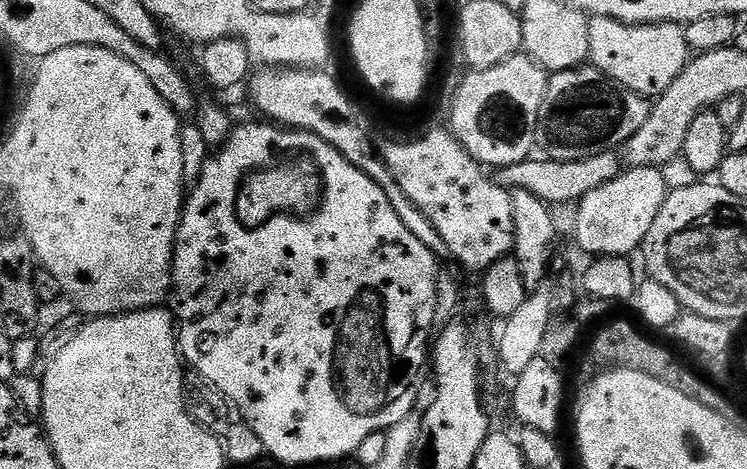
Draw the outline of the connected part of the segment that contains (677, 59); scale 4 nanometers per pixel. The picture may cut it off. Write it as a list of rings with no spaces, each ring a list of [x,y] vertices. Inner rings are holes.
[[[597,16],[589,19],[591,63],[600,71],[605,72],[610,79],[624,88],[634,90],[645,98],[659,98],[684,72],[690,59],[690,49],[686,42],[684,28],[679,24],[626,24],[622,20],[614,20],[611,16]]]

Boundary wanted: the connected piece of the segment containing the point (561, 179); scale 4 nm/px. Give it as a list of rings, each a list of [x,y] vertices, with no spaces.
[[[610,151],[599,152],[581,160],[558,160],[555,158],[536,160],[537,158],[529,158],[514,166],[499,169],[498,182],[503,188],[509,190],[513,188],[526,190],[530,194],[534,194],[534,198],[543,200],[549,206],[572,203],[575,205],[583,200],[586,194],[590,194],[590,190],[598,190],[598,186],[602,186],[620,175],[622,165],[620,165],[620,160],[616,155],[615,151]]]

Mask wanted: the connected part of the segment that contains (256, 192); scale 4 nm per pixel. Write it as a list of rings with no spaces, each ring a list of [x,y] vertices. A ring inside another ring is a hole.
[[[308,160],[294,164],[279,164],[266,169],[257,169],[241,181],[240,192],[236,198],[236,215],[250,224],[263,223],[269,212],[293,212],[306,216],[319,207],[322,198],[322,177],[315,165]]]

